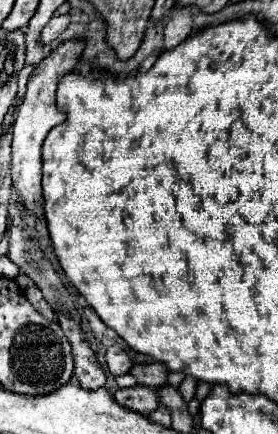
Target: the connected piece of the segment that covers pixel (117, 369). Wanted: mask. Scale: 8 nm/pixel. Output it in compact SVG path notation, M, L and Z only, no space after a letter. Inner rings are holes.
M112 344L106 352L106 362L108 362L108 370L114 374L114 376L120 376L120 374L126 374L132 366L132 360L130 356L122 350L120 344Z

